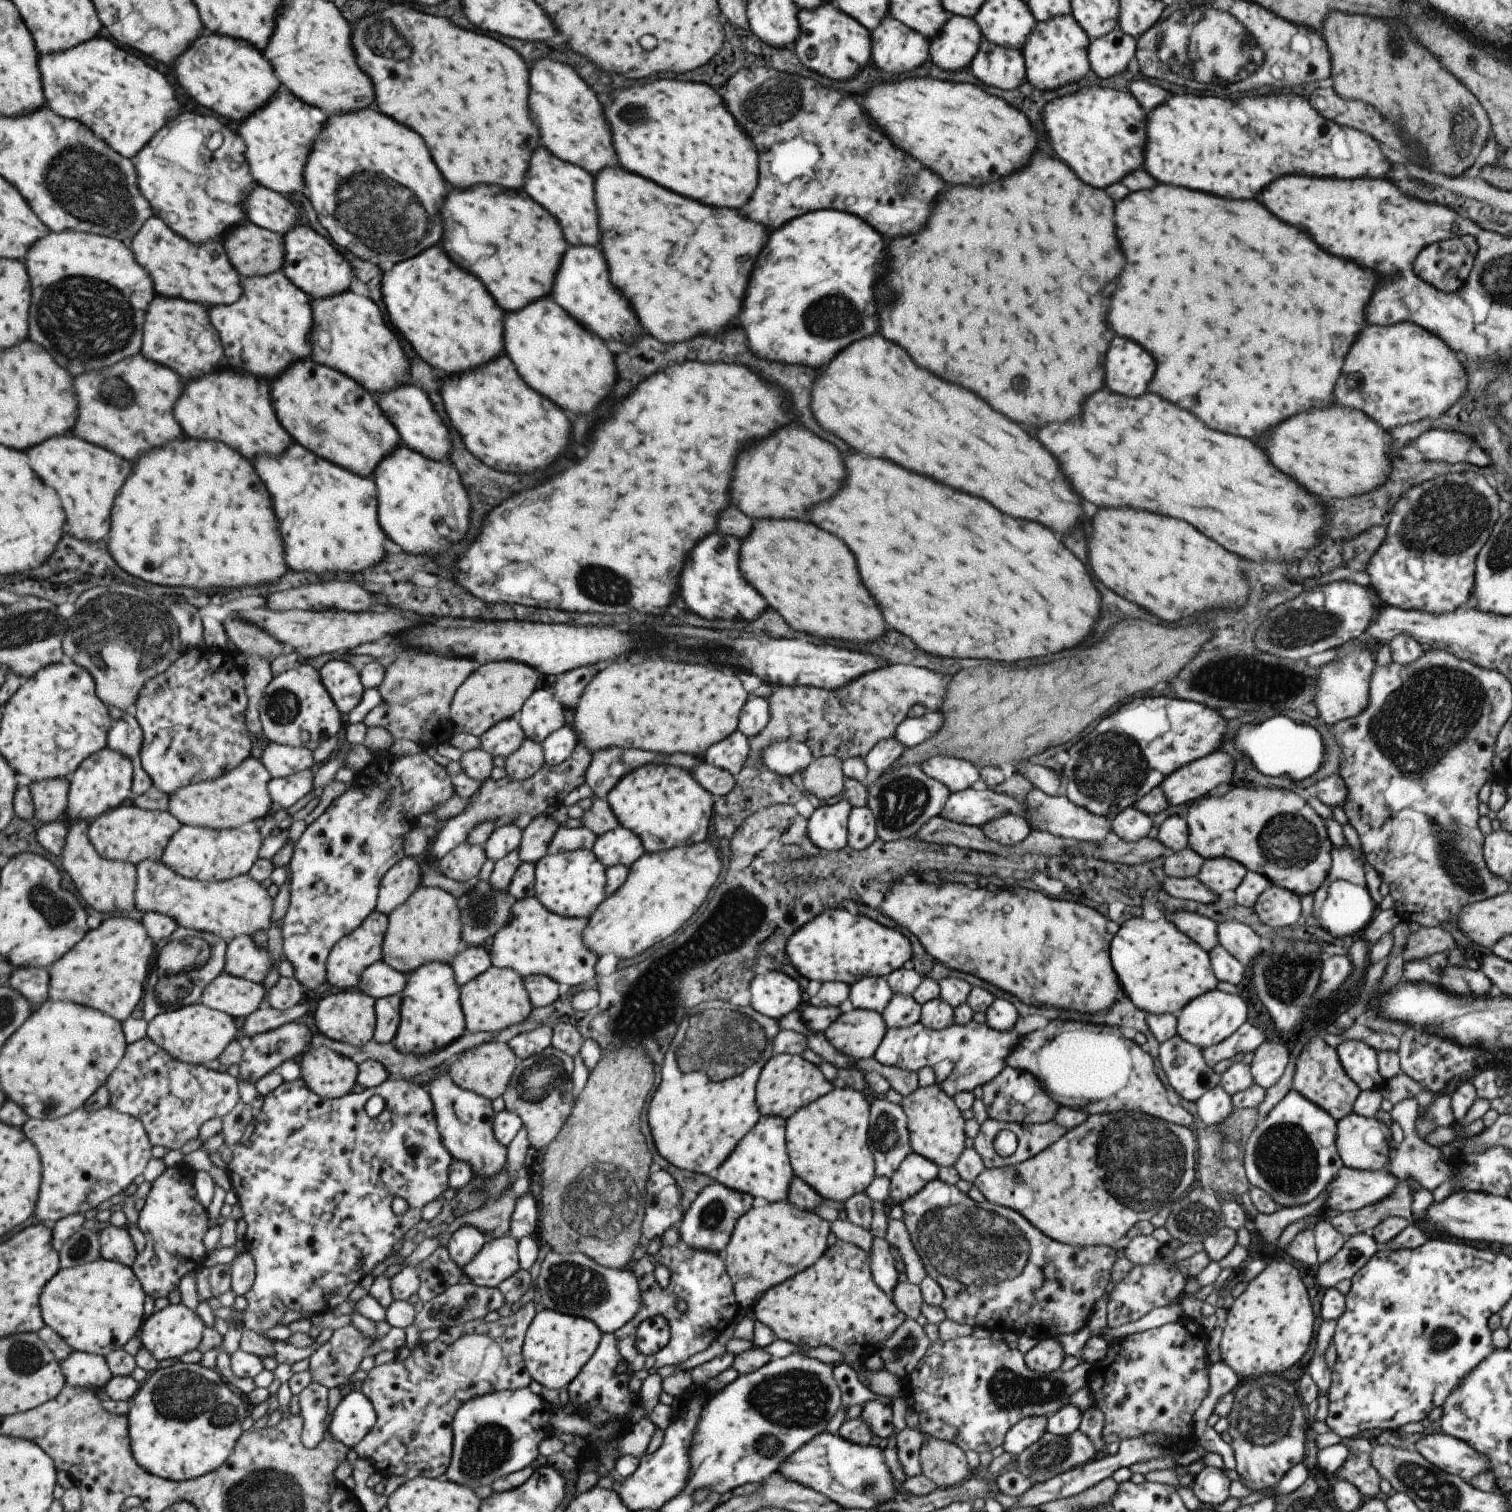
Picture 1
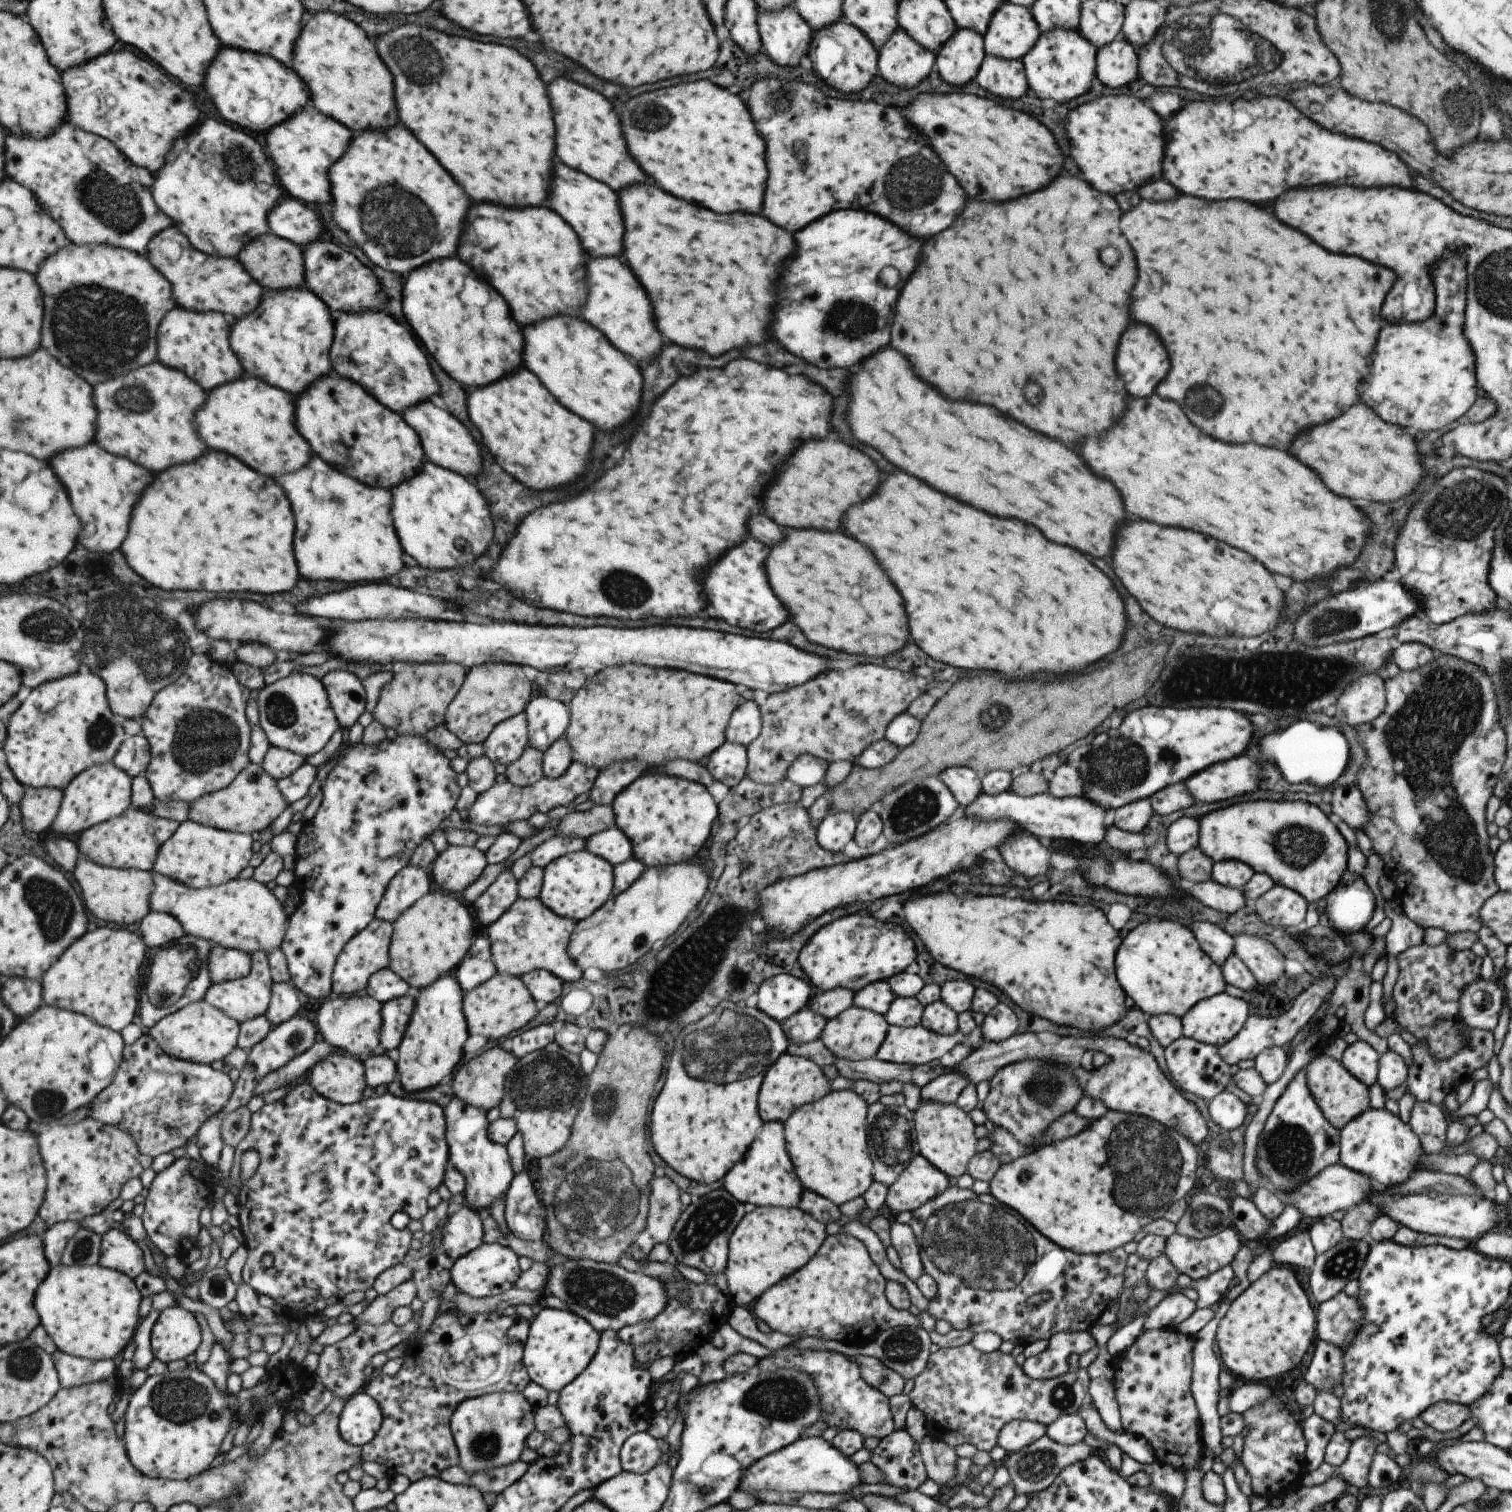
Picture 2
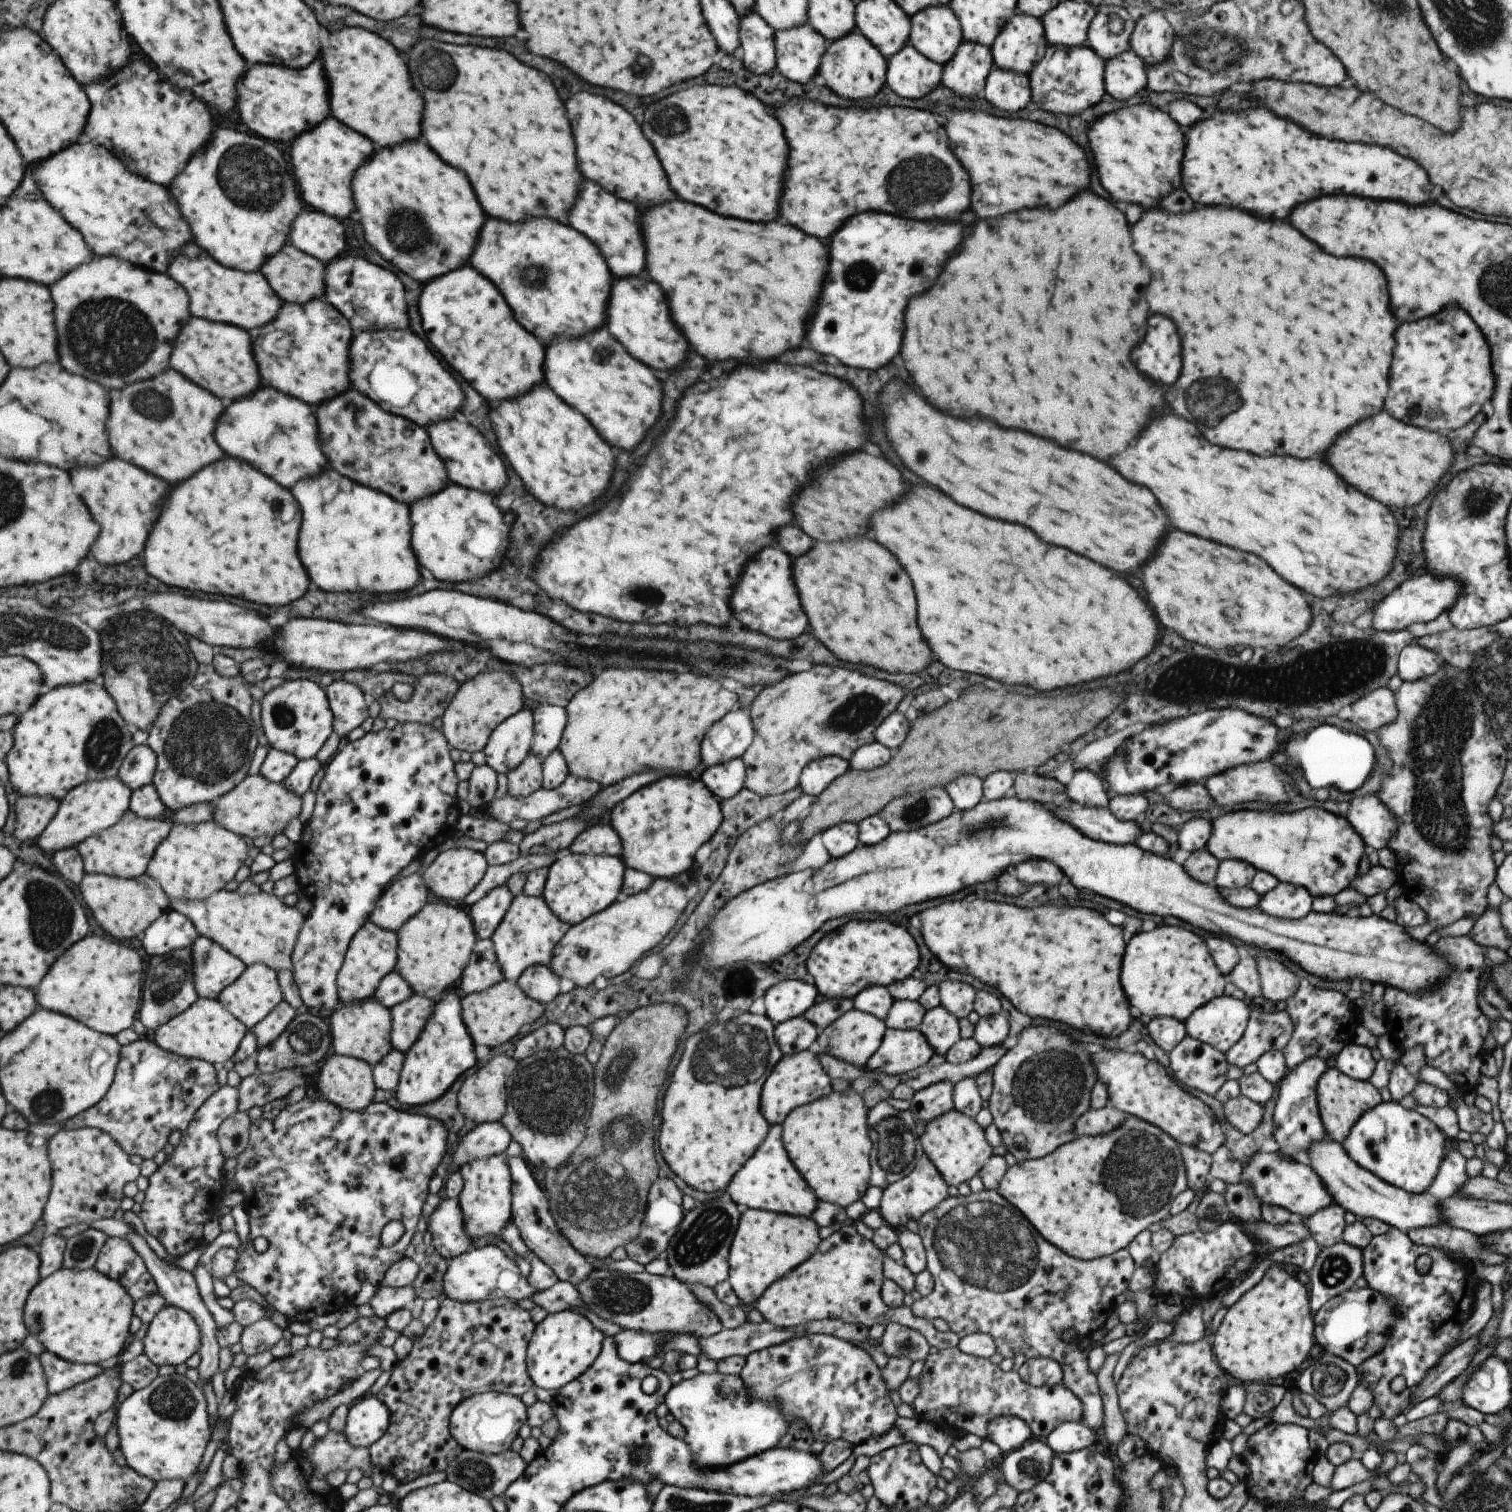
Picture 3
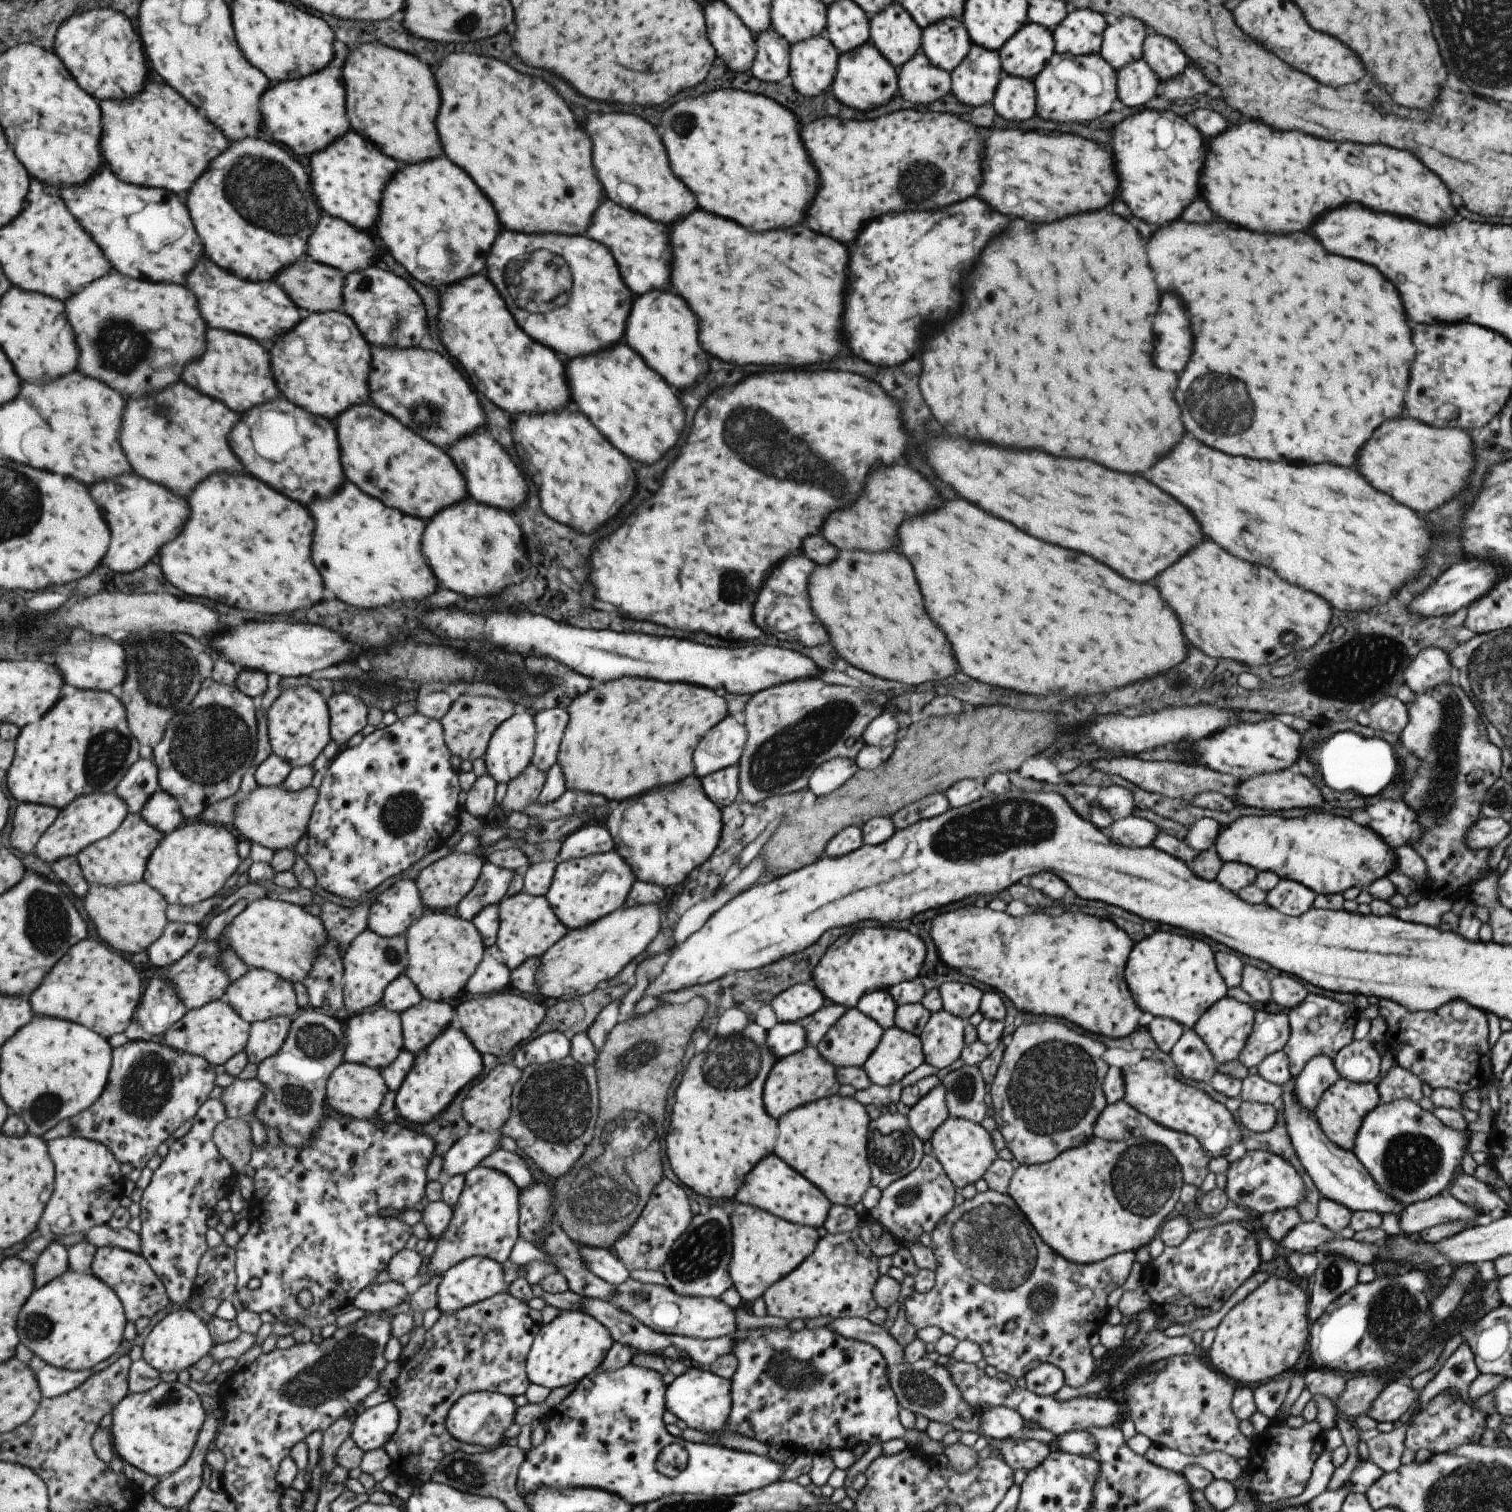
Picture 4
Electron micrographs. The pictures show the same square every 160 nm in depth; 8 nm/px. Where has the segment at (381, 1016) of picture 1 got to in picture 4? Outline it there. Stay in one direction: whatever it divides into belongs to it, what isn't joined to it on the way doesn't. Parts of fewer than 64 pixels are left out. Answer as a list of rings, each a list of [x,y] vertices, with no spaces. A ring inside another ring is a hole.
[[[423,998],[420,1004],[401,1012],[404,1048],[416,1056],[435,1042],[453,1021],[451,1004]]]

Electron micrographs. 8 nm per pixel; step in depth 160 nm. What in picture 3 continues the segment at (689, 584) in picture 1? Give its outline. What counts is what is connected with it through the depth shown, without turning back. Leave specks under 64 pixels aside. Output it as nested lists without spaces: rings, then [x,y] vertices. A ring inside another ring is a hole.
[[[765,548],[745,564],[729,606],[741,624],[775,640],[797,638],[805,632],[807,620],[791,580],[791,558],[777,548]]]

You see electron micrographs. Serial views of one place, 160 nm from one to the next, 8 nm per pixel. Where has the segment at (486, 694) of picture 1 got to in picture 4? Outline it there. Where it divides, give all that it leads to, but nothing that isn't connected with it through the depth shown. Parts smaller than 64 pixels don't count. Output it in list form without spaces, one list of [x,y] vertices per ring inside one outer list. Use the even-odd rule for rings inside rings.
[[[461,694],[453,702],[453,708],[448,710],[444,718],[440,720],[444,724],[445,739],[452,755],[468,761],[481,759],[495,728],[514,714],[514,705],[513,702],[497,702],[497,700],[491,700],[491,698],[481,700],[481,696]]]

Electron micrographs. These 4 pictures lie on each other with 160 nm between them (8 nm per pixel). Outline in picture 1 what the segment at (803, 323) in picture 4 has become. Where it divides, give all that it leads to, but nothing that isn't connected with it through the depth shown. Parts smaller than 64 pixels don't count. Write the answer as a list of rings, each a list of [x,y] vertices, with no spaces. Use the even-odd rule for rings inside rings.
[[[601,170],[595,176],[595,206],[601,226],[601,250],[607,262],[609,280],[633,302],[641,326],[659,342],[675,344],[697,334],[721,336],[739,315],[741,300],[753,267],[753,260],[767,241],[767,230],[756,222],[741,218],[737,210],[711,208],[689,202],[683,196],[651,184],[649,180],[625,170]]]

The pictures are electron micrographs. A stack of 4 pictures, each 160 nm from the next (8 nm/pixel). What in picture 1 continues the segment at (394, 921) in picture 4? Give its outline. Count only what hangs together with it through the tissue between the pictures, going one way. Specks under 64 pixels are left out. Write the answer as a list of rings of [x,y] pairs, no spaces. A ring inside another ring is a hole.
[[[411,857],[403,858],[385,874],[376,910],[391,914],[401,904],[405,904],[419,886],[422,886],[419,862]]]

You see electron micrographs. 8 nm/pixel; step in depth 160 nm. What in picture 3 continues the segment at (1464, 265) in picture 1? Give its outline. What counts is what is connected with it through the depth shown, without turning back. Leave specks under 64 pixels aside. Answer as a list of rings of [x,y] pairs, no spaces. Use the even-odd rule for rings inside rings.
[[[1456,306],[1417,322],[1399,324],[1395,342],[1397,350],[1385,396],[1385,410],[1393,418],[1437,432],[1455,430],[1491,400],[1496,382],[1489,364],[1489,346],[1477,325]]]

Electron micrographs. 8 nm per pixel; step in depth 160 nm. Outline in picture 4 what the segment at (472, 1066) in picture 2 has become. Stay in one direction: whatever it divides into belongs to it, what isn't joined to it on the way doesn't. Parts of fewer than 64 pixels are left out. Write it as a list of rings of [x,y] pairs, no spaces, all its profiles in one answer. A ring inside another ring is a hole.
[[[497,1064],[493,1069],[481,1078],[479,1082],[475,1082],[469,1088],[463,1102],[461,1102],[461,1110],[463,1119],[470,1126],[475,1126],[478,1130],[491,1132],[491,1130],[500,1130],[501,1126],[509,1118],[511,1114],[511,1090],[519,1080],[520,1069],[511,1064]]]

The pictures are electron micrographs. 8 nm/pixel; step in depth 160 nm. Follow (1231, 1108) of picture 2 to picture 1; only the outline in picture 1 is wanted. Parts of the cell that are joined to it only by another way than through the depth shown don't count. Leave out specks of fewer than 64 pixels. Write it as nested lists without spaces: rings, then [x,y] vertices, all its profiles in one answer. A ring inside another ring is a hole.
[[[1219,1086],[1201,1094],[1194,1103],[1201,1122],[1208,1126],[1223,1123],[1232,1114],[1230,1095]]]

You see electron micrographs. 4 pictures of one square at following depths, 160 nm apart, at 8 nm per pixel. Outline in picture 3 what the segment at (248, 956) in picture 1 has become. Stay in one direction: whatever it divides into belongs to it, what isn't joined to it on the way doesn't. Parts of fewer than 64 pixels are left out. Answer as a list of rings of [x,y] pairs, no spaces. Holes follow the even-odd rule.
[[[205,936],[193,942],[190,949],[195,988],[202,998],[219,999],[219,994],[248,968],[235,954]]]

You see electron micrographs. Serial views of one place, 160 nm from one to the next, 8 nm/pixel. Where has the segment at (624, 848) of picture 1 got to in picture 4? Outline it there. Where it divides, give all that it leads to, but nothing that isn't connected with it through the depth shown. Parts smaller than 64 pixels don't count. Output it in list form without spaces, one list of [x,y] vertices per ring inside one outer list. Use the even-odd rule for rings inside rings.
[[[585,824],[562,841],[556,861],[593,856],[613,849],[609,832],[601,826]]]

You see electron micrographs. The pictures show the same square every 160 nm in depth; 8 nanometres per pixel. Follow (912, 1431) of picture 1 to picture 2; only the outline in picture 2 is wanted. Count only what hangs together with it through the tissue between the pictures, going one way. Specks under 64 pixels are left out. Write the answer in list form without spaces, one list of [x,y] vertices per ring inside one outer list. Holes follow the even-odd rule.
[[[904,1429],[885,1436],[870,1453],[869,1461],[881,1472],[882,1484],[913,1491],[928,1479],[918,1444]]]

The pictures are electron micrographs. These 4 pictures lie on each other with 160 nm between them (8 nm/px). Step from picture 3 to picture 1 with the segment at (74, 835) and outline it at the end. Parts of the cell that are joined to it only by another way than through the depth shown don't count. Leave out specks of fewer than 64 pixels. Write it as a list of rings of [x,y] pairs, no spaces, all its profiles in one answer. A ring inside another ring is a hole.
[[[110,747],[103,748],[101,752],[95,752],[89,756],[70,778],[72,783],[68,810],[69,818],[74,821],[87,820],[92,822],[101,814],[119,808],[123,804],[132,801],[132,787],[134,782],[135,762],[129,756],[112,750]]]

